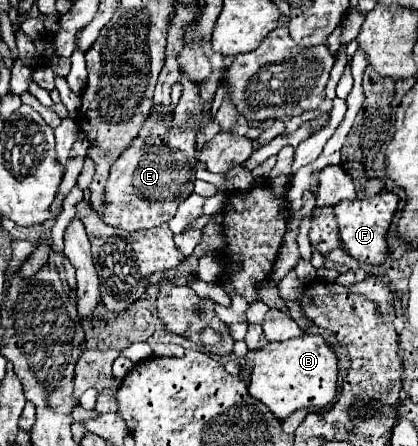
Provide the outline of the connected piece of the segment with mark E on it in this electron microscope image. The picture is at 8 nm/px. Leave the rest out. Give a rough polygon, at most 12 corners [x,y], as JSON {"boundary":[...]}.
{"boundary":[[151,114],[105,184],[107,226],[161,226],[193,192],[195,130]]}

